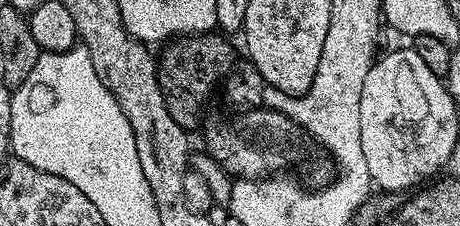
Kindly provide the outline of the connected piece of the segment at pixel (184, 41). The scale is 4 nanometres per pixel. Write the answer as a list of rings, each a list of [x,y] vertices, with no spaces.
[[[219,32],[184,36],[168,45],[164,49],[168,50],[164,52],[163,59],[158,59],[157,69],[161,92],[165,96],[165,108],[169,108],[169,116],[173,116],[183,130],[194,132],[198,128],[211,93],[224,85],[237,63],[235,50],[226,41],[230,42]]]

